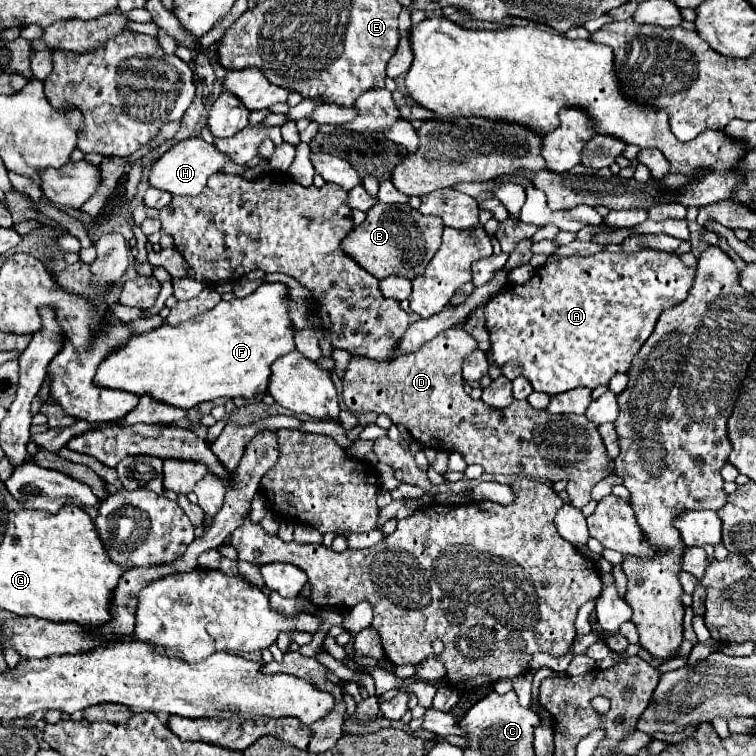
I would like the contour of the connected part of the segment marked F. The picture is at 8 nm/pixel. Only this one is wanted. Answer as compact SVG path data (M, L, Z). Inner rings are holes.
M261 283L257 291L247 297L237 297L233 301L221 301L211 311L193 317L181 325L161 325L159 329L135 335L125 347L111 353L97 369L95 383L99 387L121 389L137 395L153 395L157 401L191 409L203 401L213 401L217 397L243 397L251 399L263 395L269 389L271 363L289 351L295 351L295 331L289 315L289 289L283 283Z

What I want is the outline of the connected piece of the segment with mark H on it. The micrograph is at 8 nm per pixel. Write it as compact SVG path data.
M191 137L175 143L153 163L149 173L149 183L153 187L169 191L171 195L199 195L207 185L207 179L219 173L227 161L229 161L227 155L223 155L213 143L207 143L201 137Z

